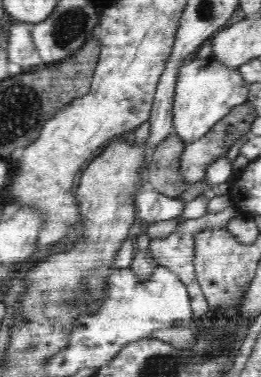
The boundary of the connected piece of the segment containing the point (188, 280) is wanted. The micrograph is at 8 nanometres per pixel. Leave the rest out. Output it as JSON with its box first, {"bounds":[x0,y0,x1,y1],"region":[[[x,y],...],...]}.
{"bounds":[150,205,243,319],"region":[[[233,205],[226,207],[223,211],[217,213],[205,213],[201,218],[198,219],[187,219],[183,223],[177,226],[177,230],[173,234],[169,234],[166,238],[153,238],[150,240],[150,250],[152,257],[161,266],[169,268],[181,282],[185,283],[190,298],[190,305],[193,311],[193,316],[196,319],[200,319],[205,315],[211,315],[212,311],[208,305],[208,300],[202,292],[200,282],[198,281],[196,270],[194,269],[194,234],[199,230],[211,227],[222,227],[225,228],[226,224],[233,217],[243,216],[243,212]]]}

